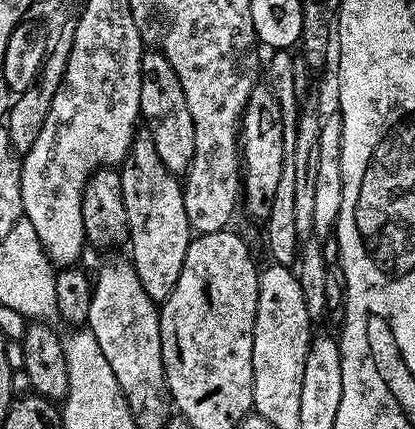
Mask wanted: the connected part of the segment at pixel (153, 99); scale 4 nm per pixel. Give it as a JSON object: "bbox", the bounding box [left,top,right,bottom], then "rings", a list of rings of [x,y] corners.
{"bbox":[139,50,193,174],"rings":[[[158,50],[144,51],[141,58],[141,106],[139,115],[144,121],[151,120],[149,135],[157,146],[157,154],[161,162],[176,174],[186,173],[187,167],[193,162],[193,114],[189,114],[189,102],[185,102],[185,90],[181,90],[181,78],[177,78],[177,70],[169,66],[169,58]]]}

